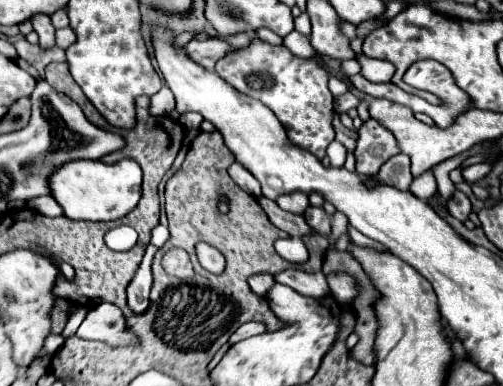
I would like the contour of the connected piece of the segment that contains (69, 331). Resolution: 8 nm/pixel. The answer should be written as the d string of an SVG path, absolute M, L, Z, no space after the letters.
M78 306L71 313L71 315L68 318L65 329L62 332L62 336L64 337L65 340L70 338L71 336L75 335L78 327L80 326L80 324L84 320L87 312L88 312L87 307Z

